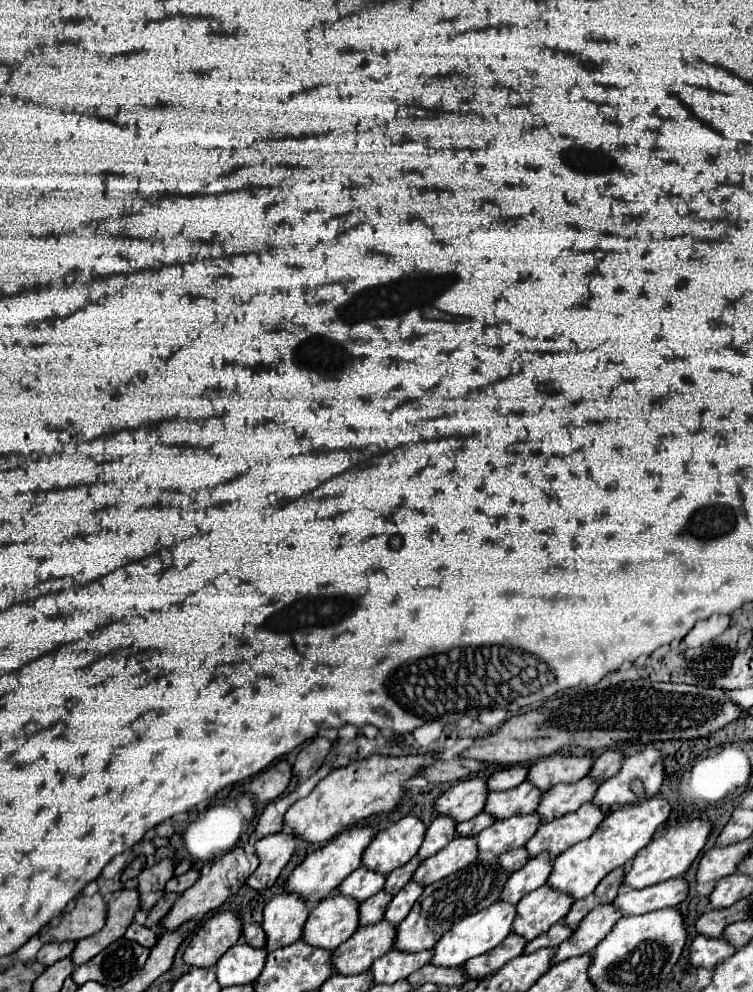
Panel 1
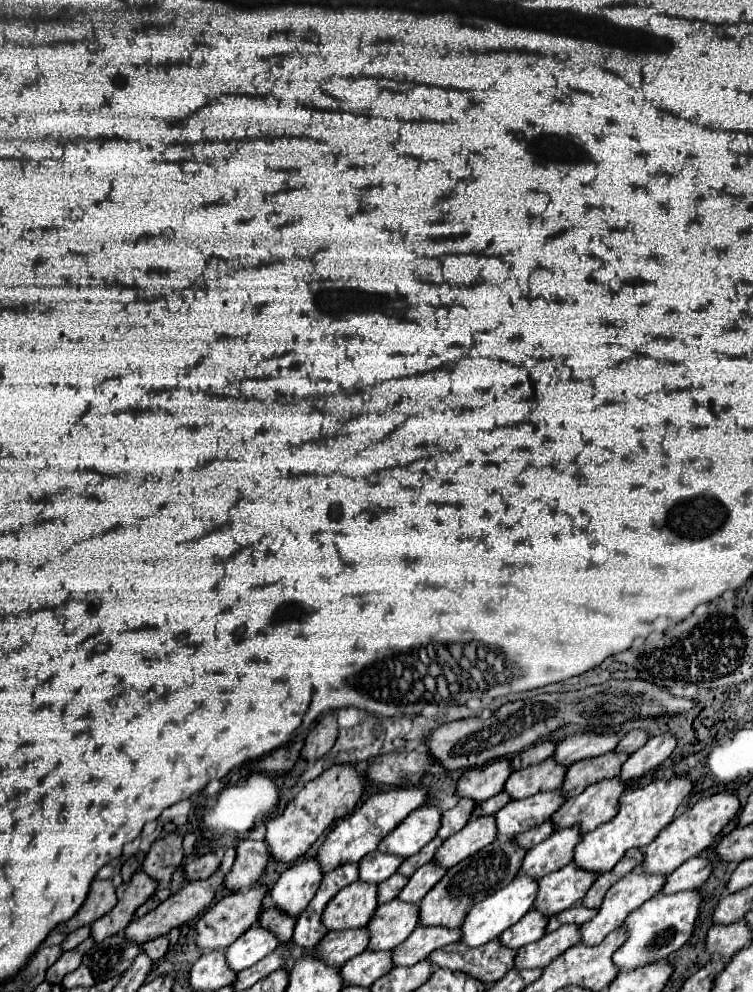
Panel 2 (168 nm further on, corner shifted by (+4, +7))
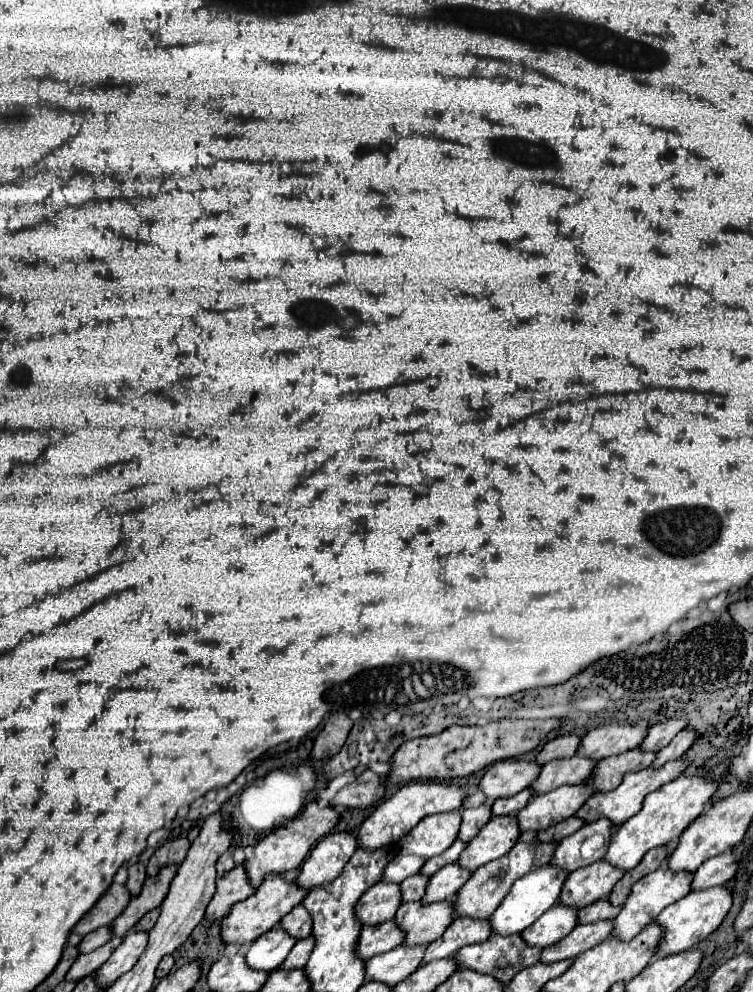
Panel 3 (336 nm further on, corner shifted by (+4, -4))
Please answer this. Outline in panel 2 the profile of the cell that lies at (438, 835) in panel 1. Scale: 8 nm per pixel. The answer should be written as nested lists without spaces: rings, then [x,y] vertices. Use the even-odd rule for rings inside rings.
[[[460,800],[452,810],[446,810],[442,814],[442,826],[438,830],[438,836],[442,840],[446,840],[452,834],[456,834],[458,830],[462,830],[468,824],[468,820],[472,818],[474,808],[476,808],[474,800]]]

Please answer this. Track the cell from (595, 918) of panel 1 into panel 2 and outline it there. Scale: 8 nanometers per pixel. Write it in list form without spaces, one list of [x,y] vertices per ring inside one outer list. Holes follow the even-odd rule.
[[[640,868],[628,872],[624,878],[620,878],[620,880],[608,890],[608,894],[604,896],[604,902],[602,902],[598,914],[596,914],[592,920],[588,920],[586,924],[580,926],[582,942],[588,944],[588,946],[600,944],[612,930],[620,928],[620,926],[624,924],[624,920],[626,920],[626,916],[628,916],[630,912],[634,912],[634,910],[640,908],[646,900],[650,900],[652,896],[656,896],[656,894],[658,894],[658,888],[662,888],[662,884],[666,884],[666,876],[664,876],[664,874],[654,876],[654,874],[642,872]]]

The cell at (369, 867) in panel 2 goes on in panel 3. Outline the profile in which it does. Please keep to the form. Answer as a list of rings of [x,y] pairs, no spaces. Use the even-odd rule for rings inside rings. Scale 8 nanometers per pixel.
[[[396,855],[382,871],[384,883],[402,883],[406,877],[420,871],[424,859],[418,859],[416,855]]]

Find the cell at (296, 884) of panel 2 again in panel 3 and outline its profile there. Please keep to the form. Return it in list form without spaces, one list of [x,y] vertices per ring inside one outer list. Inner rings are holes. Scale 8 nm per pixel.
[[[330,833],[316,845],[294,881],[306,891],[328,885],[342,873],[342,867],[356,849],[358,845],[352,833]]]

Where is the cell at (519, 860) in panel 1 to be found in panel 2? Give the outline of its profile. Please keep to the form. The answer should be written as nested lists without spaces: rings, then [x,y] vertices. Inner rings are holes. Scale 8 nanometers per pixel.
[[[546,820],[546,822],[540,824],[538,828],[530,828],[530,830],[522,832],[522,834],[518,834],[518,836],[516,836],[516,842],[518,842],[520,846],[524,846],[526,850],[530,850],[530,848],[534,848],[536,844],[540,844],[542,840],[546,840],[552,832],[554,832],[554,824],[552,824],[552,820]]]

